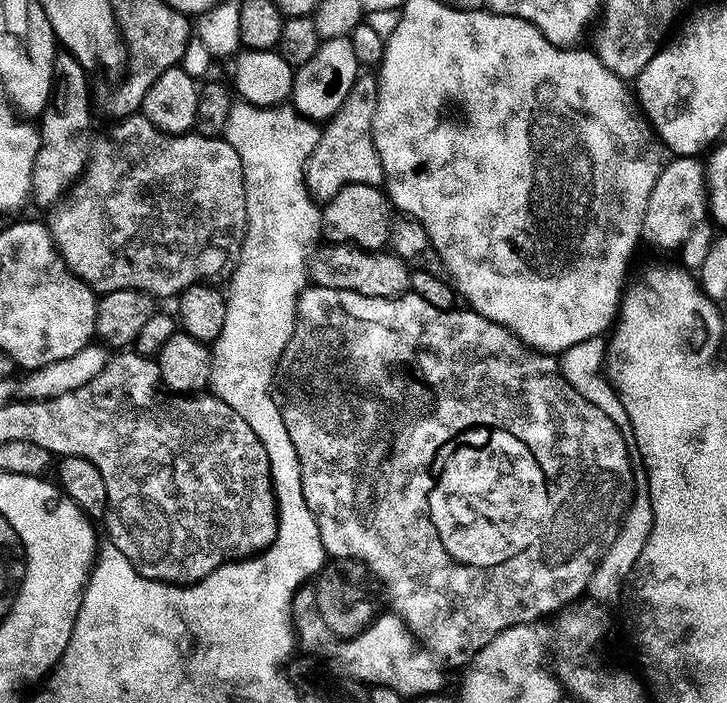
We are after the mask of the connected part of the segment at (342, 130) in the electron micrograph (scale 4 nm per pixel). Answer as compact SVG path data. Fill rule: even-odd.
M361 75L354 82L354 90L350 90L350 98L342 102L342 110L338 110L335 118L327 121L326 127L321 131L318 150L314 150L306 173L308 190L317 201L330 201L334 194L338 194L338 190L351 184L375 188L384 184L382 158L374 142L374 118L378 114L379 97L379 79L375 75Z

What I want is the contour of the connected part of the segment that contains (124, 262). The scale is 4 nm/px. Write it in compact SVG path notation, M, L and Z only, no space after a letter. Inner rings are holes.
M137 114L135 116L128 117L127 120L122 120L111 125L113 128L109 132L104 132L95 137L92 141L92 153L88 159L88 165L84 171L84 175L80 177L80 181L72 187L71 193L64 197L60 201L59 205L47 213L48 220L46 219L46 227L52 234L52 241L56 243L57 248L60 249L60 253L64 255L64 260L68 265L72 267L72 271L76 275L91 284L93 288L99 290L101 293L107 294L109 292L116 291L142 291L148 292L155 298L162 298L162 296L173 296L173 298L179 297L188 288L194 287L196 284L202 284L205 282L216 282L219 276L224 276L233 271L239 265L240 255L244 249L244 235L248 232L248 211L246 210L246 186L244 185L244 171L242 170L242 158L238 158L238 150L234 150L234 146L229 144L227 139L213 138L210 136L202 136L199 134L189 134L186 136L171 136L166 134L162 130L158 130L158 126L154 126L154 122L147 120L143 114Z

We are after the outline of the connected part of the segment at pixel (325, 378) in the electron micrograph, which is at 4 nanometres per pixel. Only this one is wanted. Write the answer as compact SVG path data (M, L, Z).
M309 286L301 294L296 311L296 329L292 335L292 345L288 348L288 356L290 361L292 360L292 369L288 372L288 401L285 399L282 407L286 430L290 434L290 442L294 442L294 450L298 450L298 462L302 472L302 494L306 494L306 506L310 506L310 510L314 514L322 546L327 550L329 557L333 561L353 560L366 565L373 577L386 589L391 603L392 600L396 603L395 611L407 620L425 641L430 640L428 642L445 657L468 656L467 658L472 658L476 653L486 650L503 632L511 628L518 628L523 624L538 624L547 621L549 619L547 616L562 611L567 604L574 603L583 592L587 593L591 589L592 580L596 577L600 563L604 561L605 556L608 555L608 548L616 541L616 536L620 533L620 525L624 523L624 518L628 515L634 493L632 493L632 486L629 483L632 472L628 462L630 444L626 436L626 441L624 441L624 436L620 433L621 425L610 419L598 405L590 402L580 393L573 381L566 375L561 361L555 355L538 352L535 348L528 347L513 332L506 330L500 324L490 322L485 316L479 316L471 310L460 311L438 310L438 306L430 306L430 302L426 302L426 298L415 294L391 296L390 298L370 298L366 294L358 294L350 290Z

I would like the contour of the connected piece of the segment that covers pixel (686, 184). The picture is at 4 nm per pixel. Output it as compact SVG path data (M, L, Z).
M676 158L671 162L673 164L669 168L667 165L661 171L654 194L650 194L644 219L643 239L660 248L682 247L691 238L692 231L710 216L705 165L696 158Z

